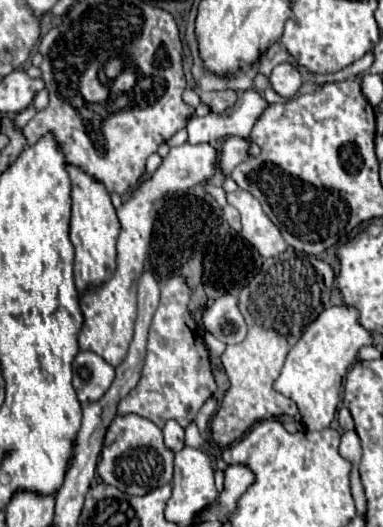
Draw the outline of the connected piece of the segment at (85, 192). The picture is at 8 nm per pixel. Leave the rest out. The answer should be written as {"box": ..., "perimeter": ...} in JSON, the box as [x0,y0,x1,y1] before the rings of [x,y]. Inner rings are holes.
{"box":[66,164,120,292],"perimeter":[[[66,164],[70,182],[72,182],[72,220],[70,220],[70,242],[76,250],[74,262],[74,278],[78,292],[84,292],[90,284],[102,284],[112,276],[116,268],[116,238],[120,232],[120,222],[116,218],[116,210],[111,202],[110,194],[104,184],[92,180],[88,172],[76,168],[74,164]]]}

